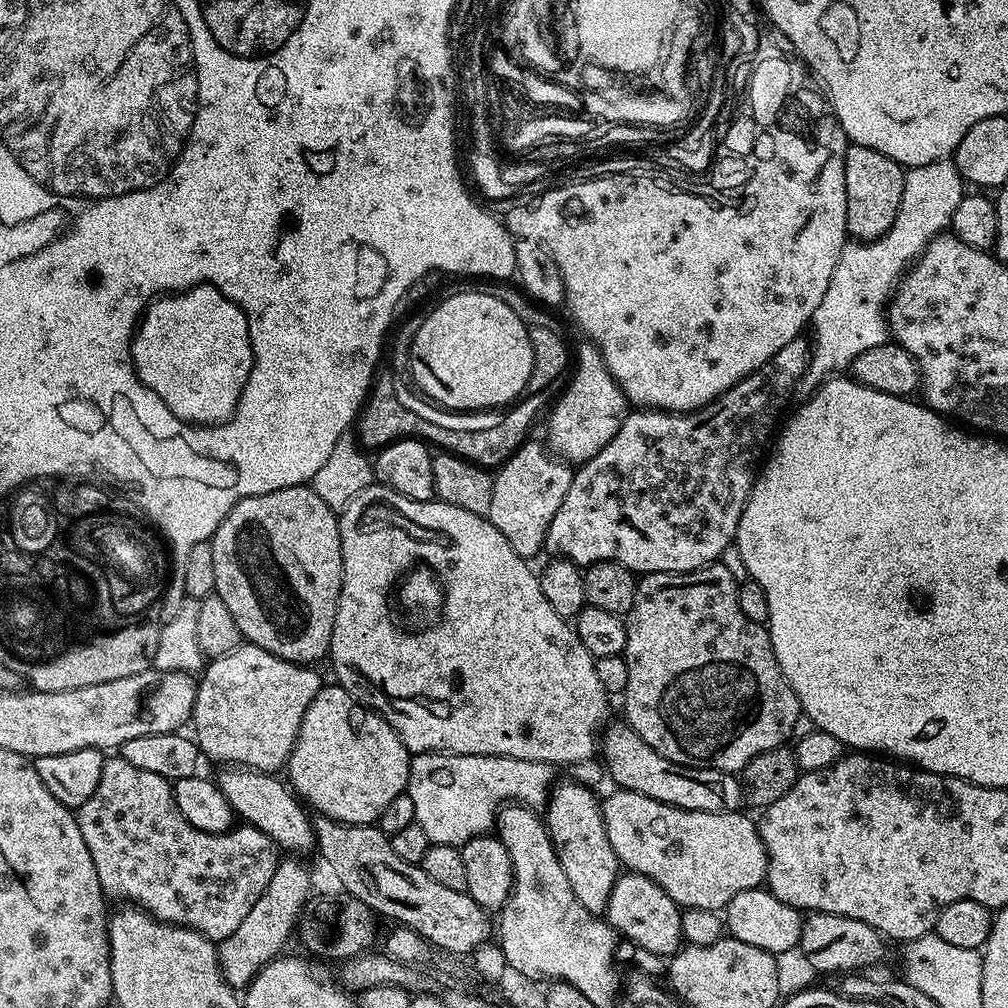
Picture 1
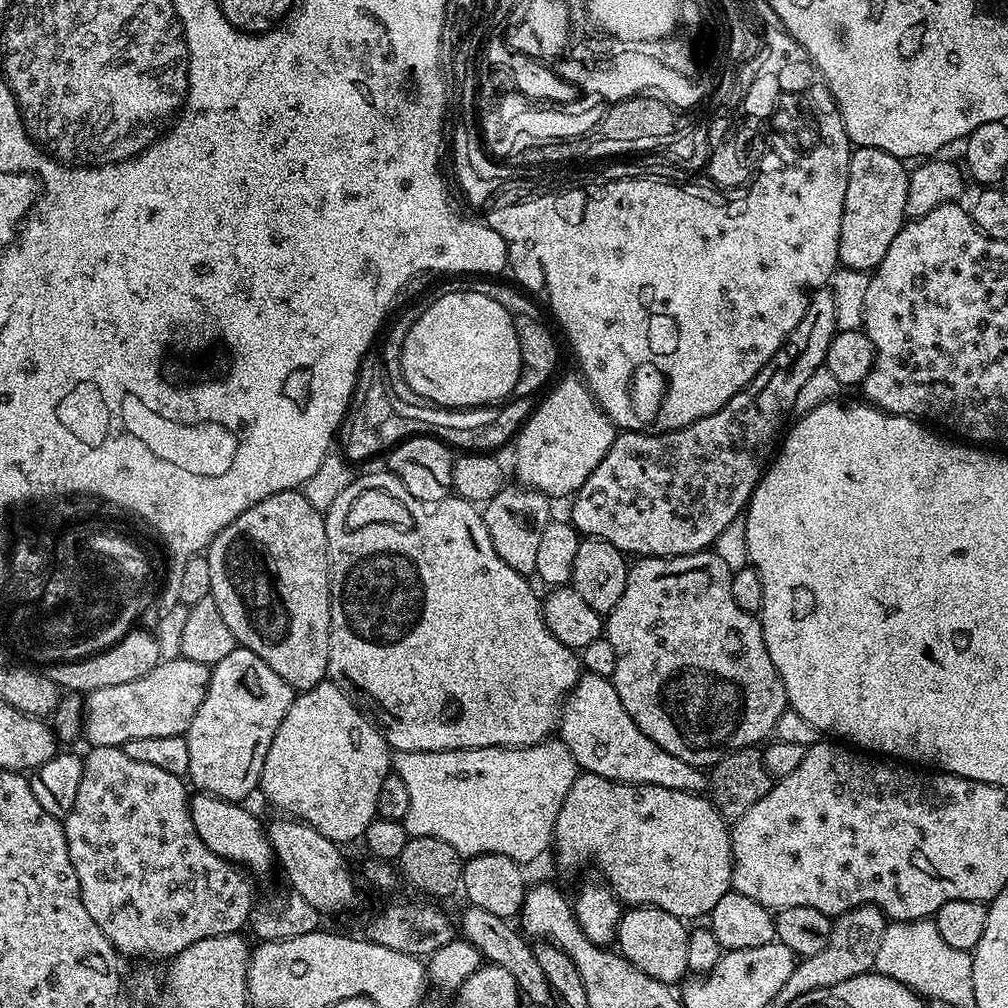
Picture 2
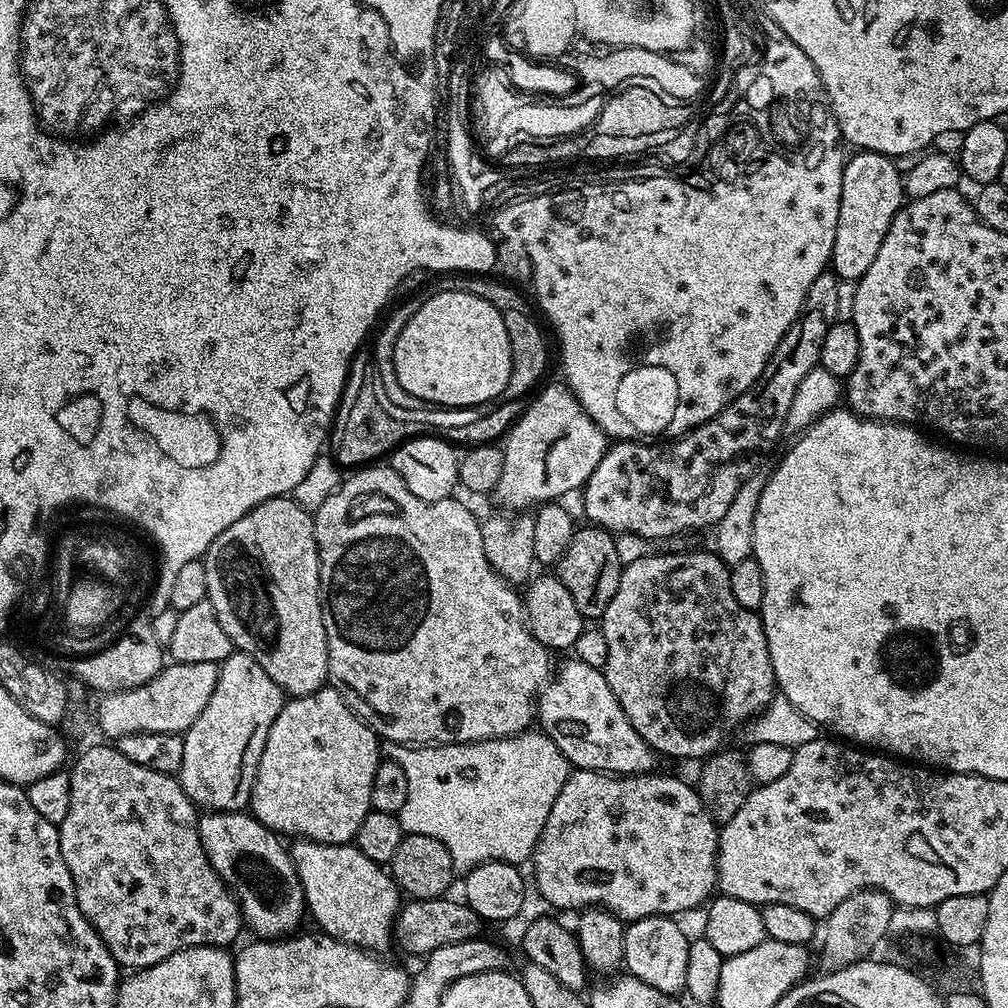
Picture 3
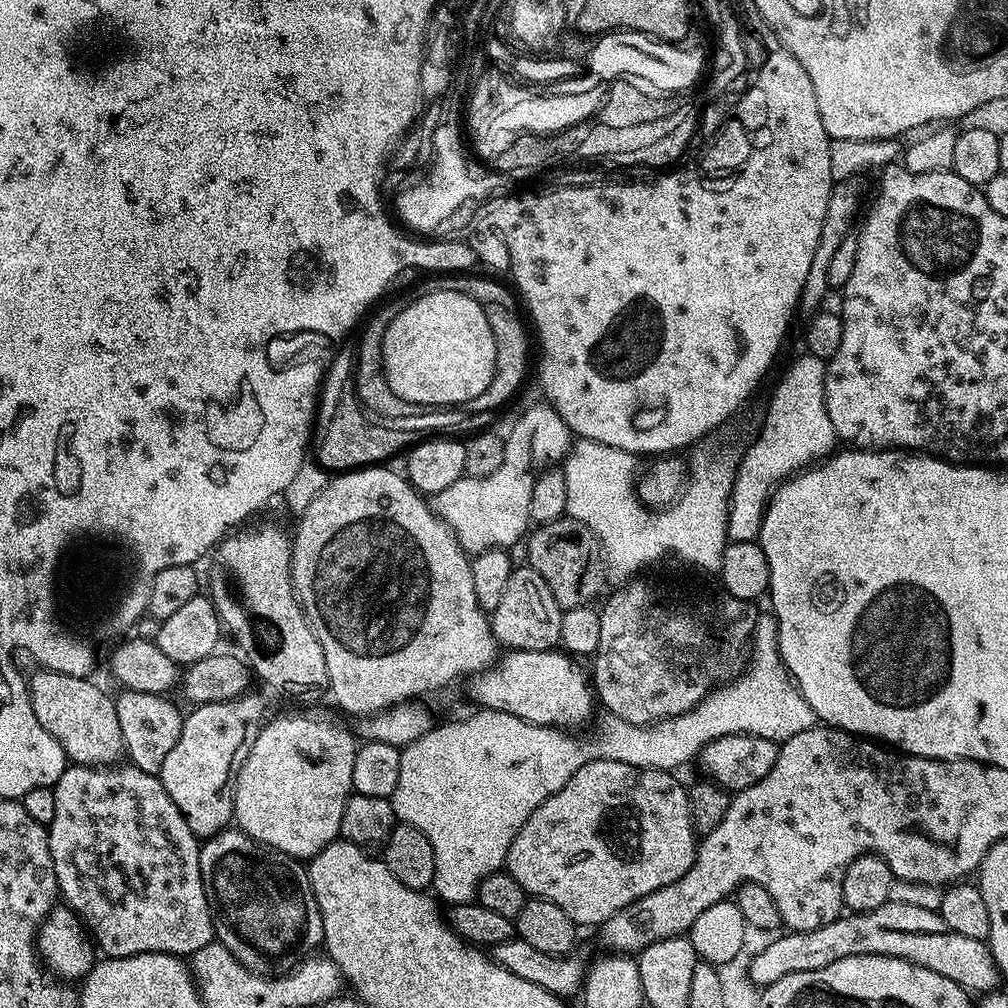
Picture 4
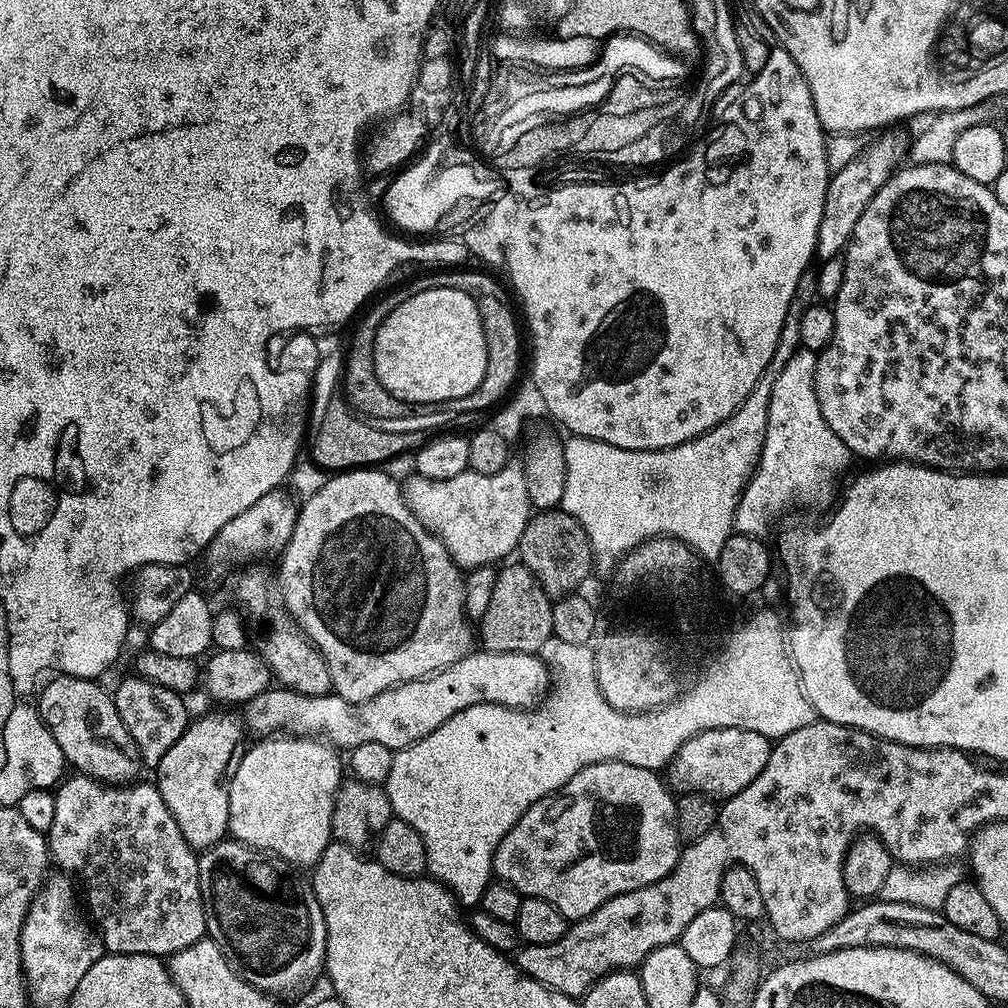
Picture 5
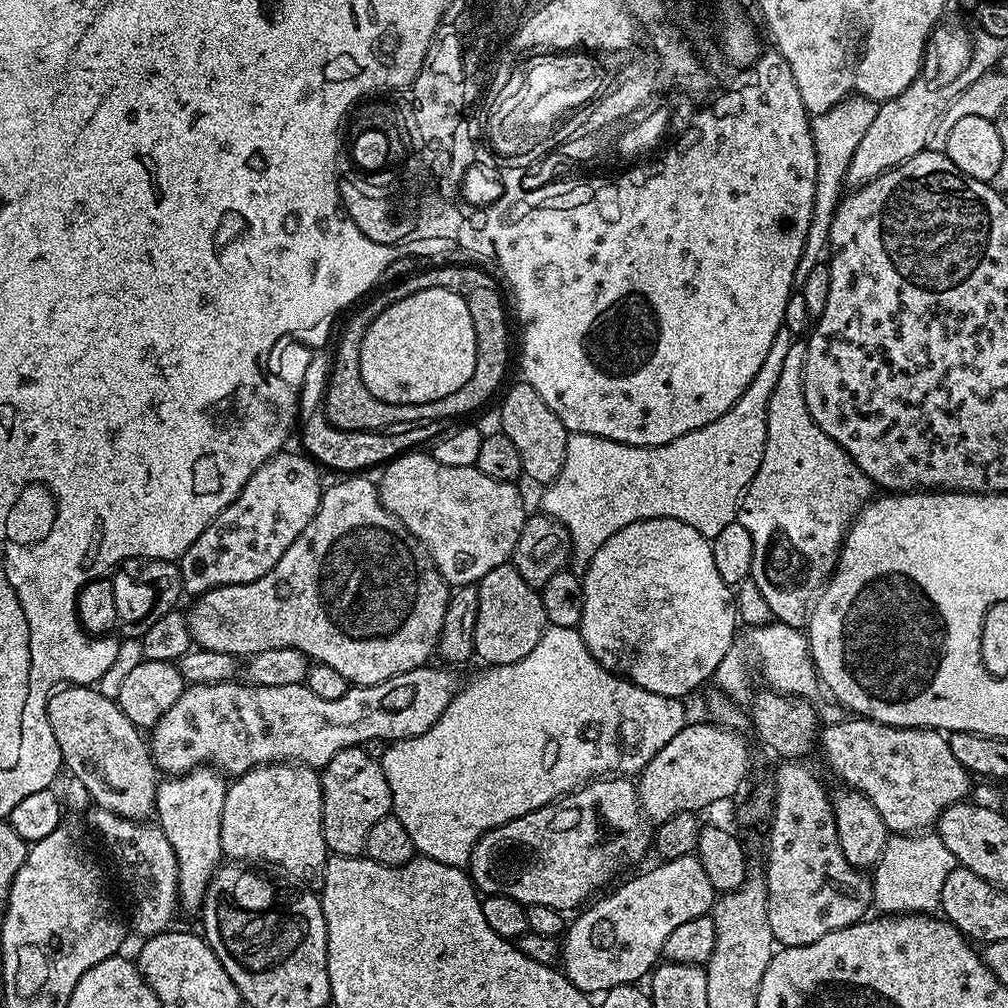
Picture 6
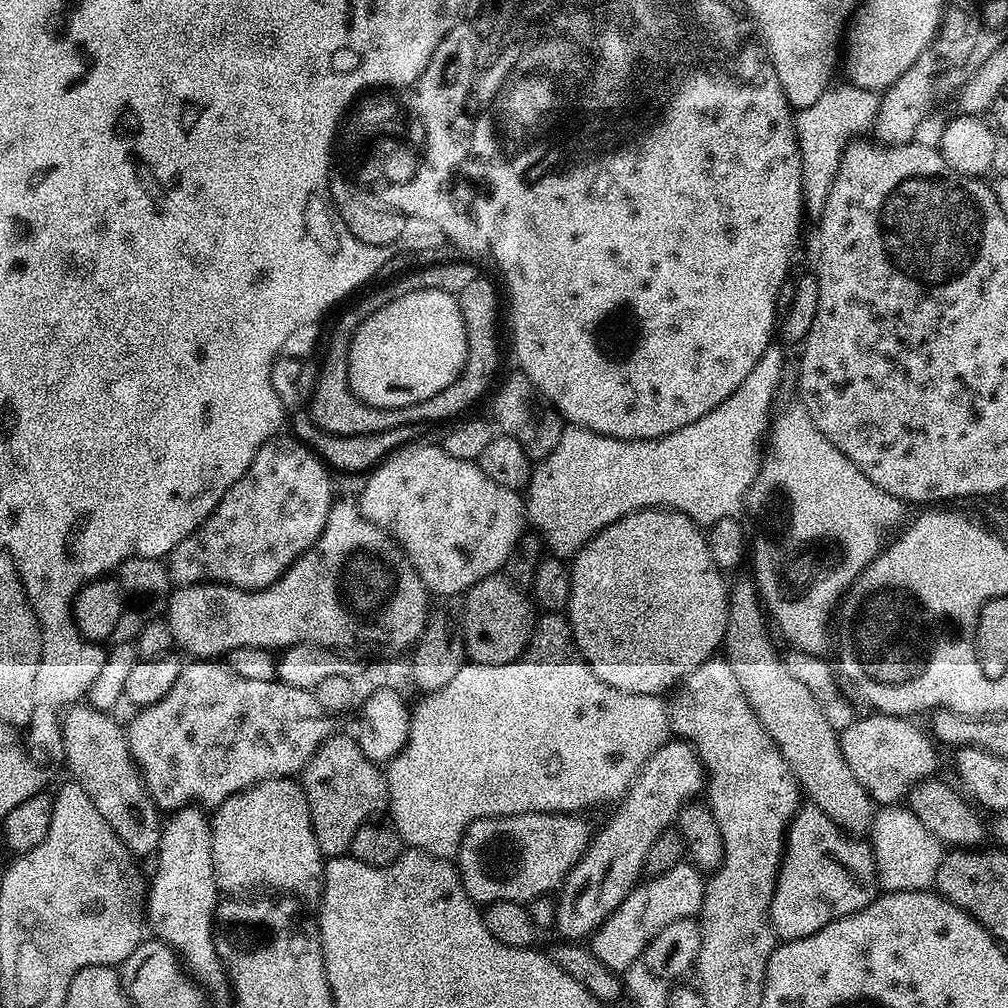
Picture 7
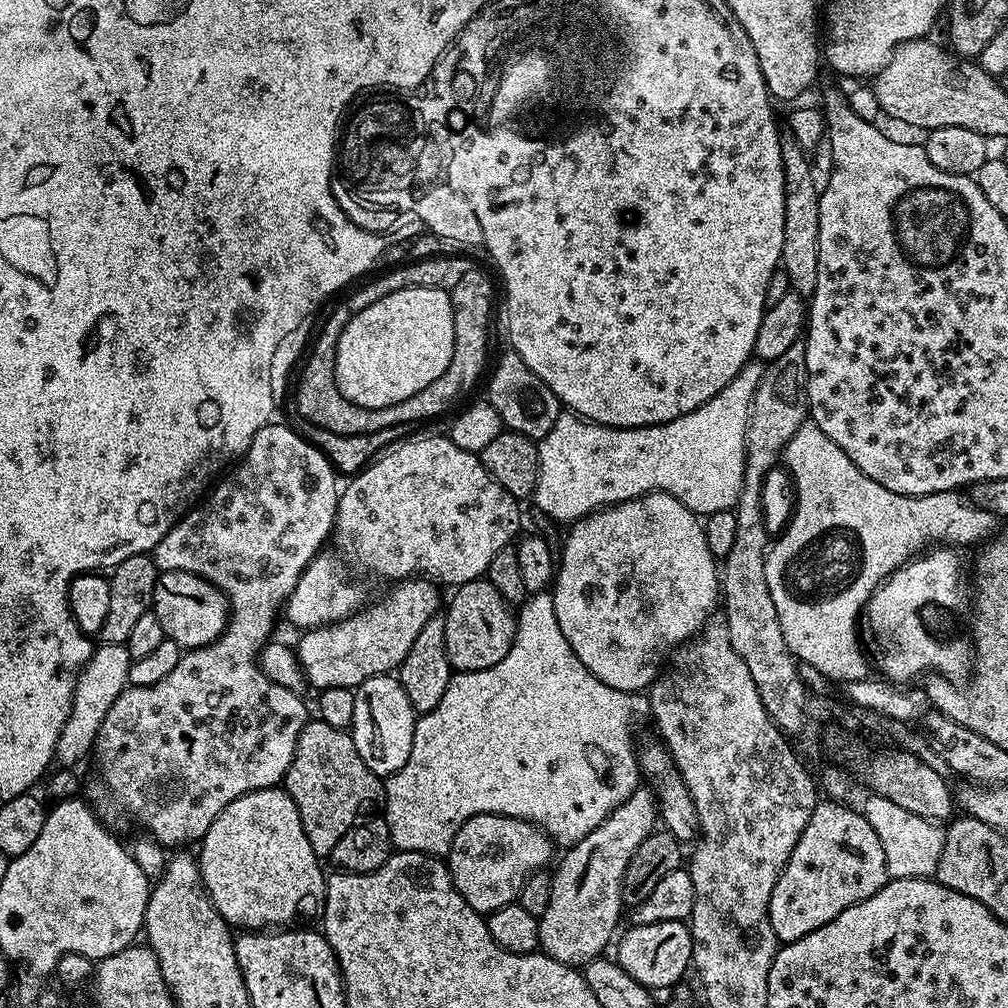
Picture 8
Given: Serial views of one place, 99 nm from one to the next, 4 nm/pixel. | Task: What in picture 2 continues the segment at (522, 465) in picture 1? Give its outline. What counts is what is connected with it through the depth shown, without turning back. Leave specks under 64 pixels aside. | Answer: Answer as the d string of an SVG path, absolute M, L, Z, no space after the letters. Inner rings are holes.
M505 483L504 487L498 490L498 494L494 494L494 498L483 505L482 515L486 530L490 530L496 553L508 566L526 577L531 577L536 570L538 546L542 543L543 531L554 516L553 501L535 486L516 484Z

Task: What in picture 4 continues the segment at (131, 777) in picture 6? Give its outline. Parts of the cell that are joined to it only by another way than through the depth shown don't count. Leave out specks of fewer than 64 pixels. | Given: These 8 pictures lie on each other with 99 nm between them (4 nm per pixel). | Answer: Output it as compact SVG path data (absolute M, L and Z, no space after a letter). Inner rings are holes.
M33 671L27 677L28 697L34 710L36 723L51 734L62 746L65 757L77 764L103 764L116 762L125 751L122 726L118 726L116 701L107 696L91 679L82 676L68 676L65 673Z

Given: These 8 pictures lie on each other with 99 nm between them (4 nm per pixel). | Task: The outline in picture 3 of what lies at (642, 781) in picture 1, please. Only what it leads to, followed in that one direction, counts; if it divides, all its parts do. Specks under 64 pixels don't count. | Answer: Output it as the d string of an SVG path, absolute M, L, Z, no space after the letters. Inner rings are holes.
M569 658L557 672L555 669L554 677L539 689L534 712L538 717L538 724L540 720L539 727L543 734L554 741L573 769L588 768L592 772L604 771L613 774L648 774L653 771L653 749L640 737L638 730L630 726L630 718L626 718L618 698L614 698L614 690L610 690L610 682L606 682L601 669L586 666L586 662Z

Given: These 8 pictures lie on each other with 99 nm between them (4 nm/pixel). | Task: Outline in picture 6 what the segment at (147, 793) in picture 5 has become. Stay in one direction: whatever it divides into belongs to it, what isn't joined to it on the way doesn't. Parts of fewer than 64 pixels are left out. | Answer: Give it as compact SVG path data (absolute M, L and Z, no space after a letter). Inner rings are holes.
M96 808L93 811L92 824L96 827L96 832L98 835L104 839L104 844L108 847L108 852L112 855L112 860L116 863L116 868L120 871L120 880L122 883L128 887L128 896L132 899L132 924L130 920L130 928L140 935L140 938L147 938L150 936L157 936L160 932L167 932L173 927L172 919L175 918L176 912L178 913L178 901L180 895L178 894L178 862L176 861L176 855L174 854L174 846L170 846L169 839L166 838L166 834L160 829L159 823L156 822L145 822L142 820L131 820L130 818L122 818L118 814L114 814L110 810L105 808Z

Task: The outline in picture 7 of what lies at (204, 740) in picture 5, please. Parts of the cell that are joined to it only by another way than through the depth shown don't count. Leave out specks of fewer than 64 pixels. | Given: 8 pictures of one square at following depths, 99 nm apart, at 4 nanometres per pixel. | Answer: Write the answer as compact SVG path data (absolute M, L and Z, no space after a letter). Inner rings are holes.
M199 806L180 808L163 821L160 850L155 853L156 873L146 888L146 920L155 939L171 945L185 969L201 988L224 1004L230 1000L228 973L216 949L214 913L218 885L212 853L210 816Z

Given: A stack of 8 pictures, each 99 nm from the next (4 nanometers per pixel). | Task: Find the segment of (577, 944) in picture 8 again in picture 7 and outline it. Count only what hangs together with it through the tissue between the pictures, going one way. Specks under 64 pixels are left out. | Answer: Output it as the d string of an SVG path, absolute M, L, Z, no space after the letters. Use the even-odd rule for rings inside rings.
M679 738L669 739L667 744L652 753L652 757L640 768L640 772L632 782L631 788L624 793L622 799L615 805L616 813L604 824L604 829L597 831L588 844L582 858L570 870L570 874L564 879L558 889L556 900L555 931L560 931L565 941L580 942L591 937L600 925L606 922L606 918L623 900L632 893L644 872L644 859L654 846L654 838L662 834L666 829L673 827L676 816L684 808L685 804L695 801L696 796L705 791L706 773L704 763L700 755L692 749L692 745Z

